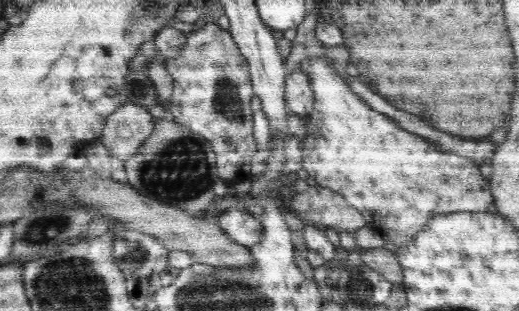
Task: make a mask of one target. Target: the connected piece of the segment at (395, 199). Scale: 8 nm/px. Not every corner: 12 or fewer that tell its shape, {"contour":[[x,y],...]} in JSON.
{"contour":[[304,58],[303,169],[399,248],[490,180]]}

